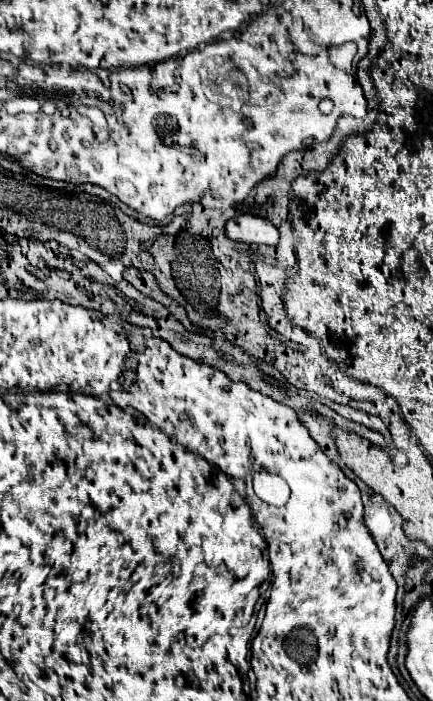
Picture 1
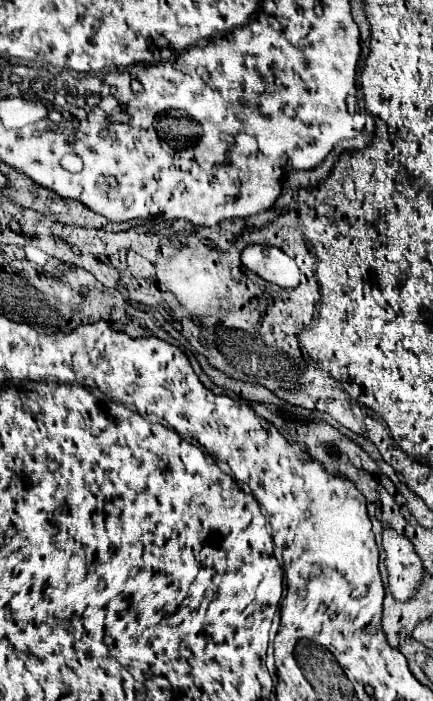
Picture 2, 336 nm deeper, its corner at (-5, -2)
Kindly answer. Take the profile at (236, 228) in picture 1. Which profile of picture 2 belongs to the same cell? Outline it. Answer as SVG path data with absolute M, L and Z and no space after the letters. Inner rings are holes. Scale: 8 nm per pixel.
M248 246L242 252L242 264L266 282L282 288L296 288L300 284L300 270L296 262L272 246Z

